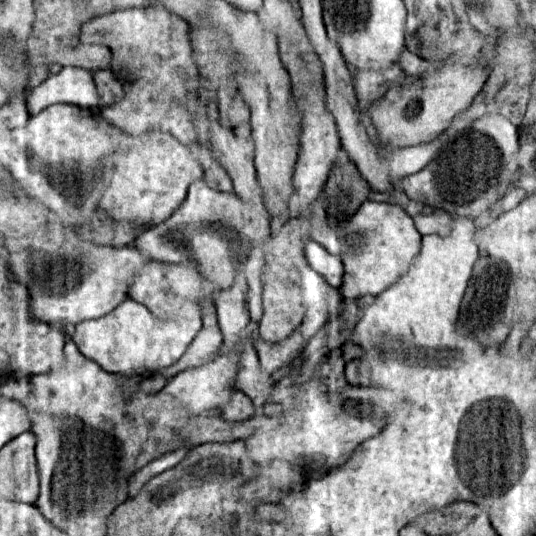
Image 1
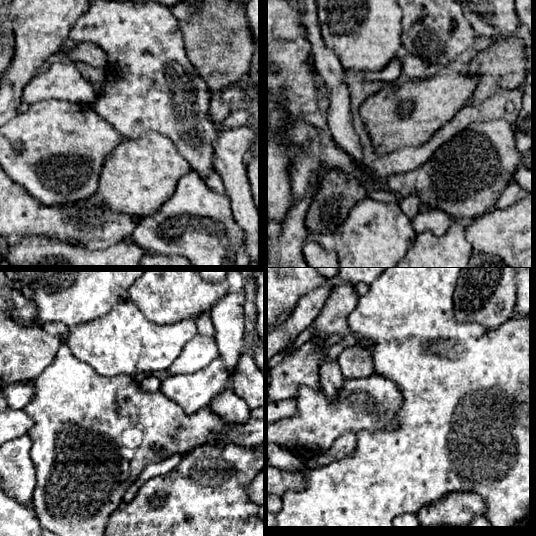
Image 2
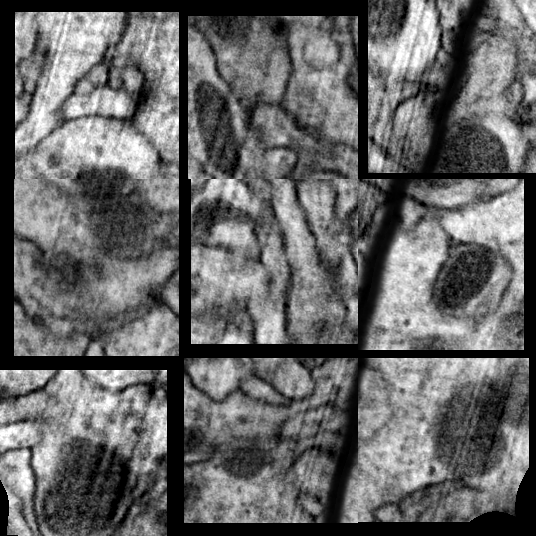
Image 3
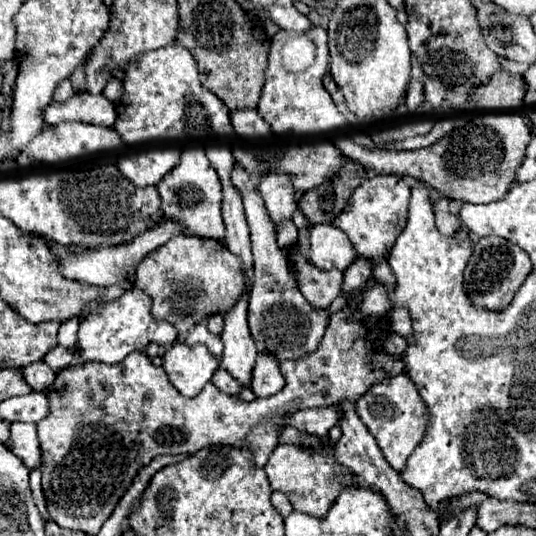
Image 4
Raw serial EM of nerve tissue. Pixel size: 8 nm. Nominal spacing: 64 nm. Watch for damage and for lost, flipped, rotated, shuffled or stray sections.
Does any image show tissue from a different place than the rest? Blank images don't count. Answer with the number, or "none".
none

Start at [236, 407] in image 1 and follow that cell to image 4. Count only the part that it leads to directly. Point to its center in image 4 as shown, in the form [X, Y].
[223, 379]

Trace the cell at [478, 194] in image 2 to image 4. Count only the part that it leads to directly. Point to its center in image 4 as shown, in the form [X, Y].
[479, 161]

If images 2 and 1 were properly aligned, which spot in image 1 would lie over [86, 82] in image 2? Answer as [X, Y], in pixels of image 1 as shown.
[97, 86]

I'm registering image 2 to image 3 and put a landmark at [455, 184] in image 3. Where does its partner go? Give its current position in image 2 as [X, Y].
[476, 194]

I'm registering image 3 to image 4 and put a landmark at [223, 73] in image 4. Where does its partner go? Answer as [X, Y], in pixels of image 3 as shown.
[242, 64]

